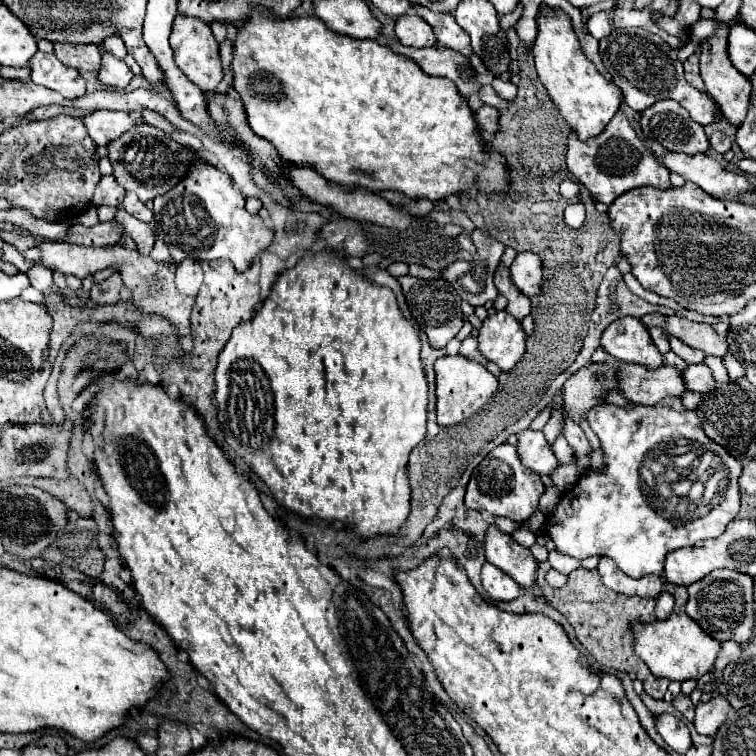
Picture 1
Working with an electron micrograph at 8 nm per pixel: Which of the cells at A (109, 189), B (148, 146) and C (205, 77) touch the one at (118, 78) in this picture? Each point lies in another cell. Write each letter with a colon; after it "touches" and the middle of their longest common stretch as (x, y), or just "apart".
A: apart
B: apart
C: apart

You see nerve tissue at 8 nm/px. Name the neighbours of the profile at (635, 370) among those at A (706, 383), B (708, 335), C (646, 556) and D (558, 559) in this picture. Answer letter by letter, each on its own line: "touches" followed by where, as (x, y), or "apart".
A: touches (684, 380)
B: apart
C: touches (657, 403)
D: apart

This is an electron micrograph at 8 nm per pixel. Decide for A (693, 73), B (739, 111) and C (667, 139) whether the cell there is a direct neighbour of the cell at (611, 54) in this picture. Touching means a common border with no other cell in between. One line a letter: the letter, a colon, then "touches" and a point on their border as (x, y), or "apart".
A: touches (689, 83)
B: touches (715, 103)
C: touches (679, 105)

